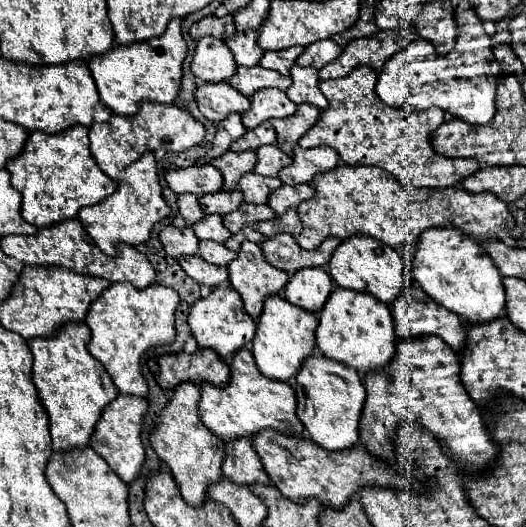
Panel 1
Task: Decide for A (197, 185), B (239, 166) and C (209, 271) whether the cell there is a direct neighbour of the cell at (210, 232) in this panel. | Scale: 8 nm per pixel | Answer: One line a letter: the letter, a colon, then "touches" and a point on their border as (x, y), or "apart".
A: apart
B: apart
C: apart

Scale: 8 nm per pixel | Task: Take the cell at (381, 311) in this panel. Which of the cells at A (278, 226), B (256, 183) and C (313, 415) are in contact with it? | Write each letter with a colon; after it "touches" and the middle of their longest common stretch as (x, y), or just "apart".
A: apart
B: apart
C: touches (340, 363)

